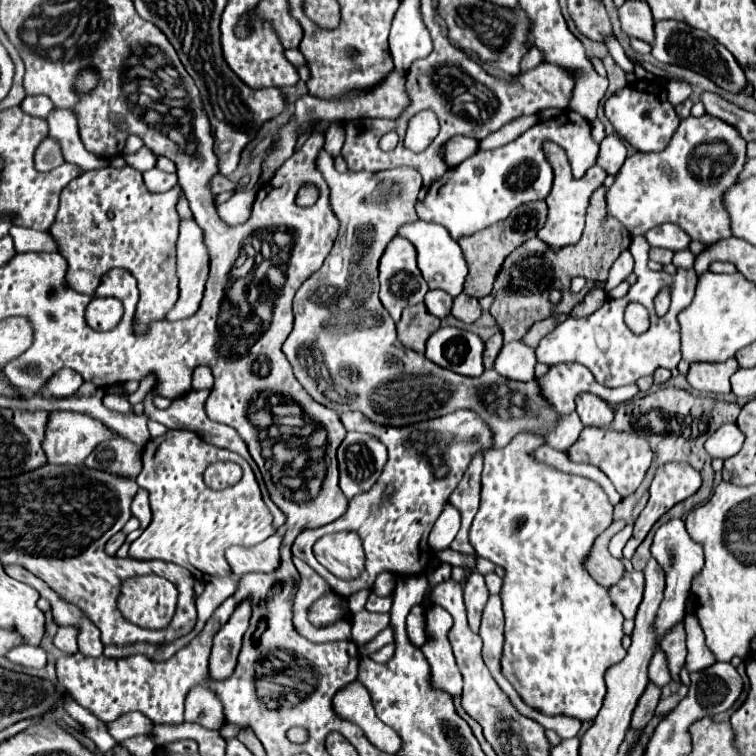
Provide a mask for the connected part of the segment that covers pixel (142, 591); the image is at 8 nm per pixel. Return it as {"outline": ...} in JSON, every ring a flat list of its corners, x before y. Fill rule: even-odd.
{"outline":[[132,577,122,585,118,609,122,615,150,629,162,629,170,623,176,607,176,589,162,577]]}

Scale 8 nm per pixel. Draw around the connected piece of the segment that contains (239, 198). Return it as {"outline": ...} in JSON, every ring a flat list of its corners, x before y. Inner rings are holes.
{"outline":[[246,189,240,191,232,197,232,201,226,201,218,207,218,213,222,219,226,219,226,223,230,225,240,225,244,223,250,215,252,215,252,203,256,199,256,191,254,189]]}

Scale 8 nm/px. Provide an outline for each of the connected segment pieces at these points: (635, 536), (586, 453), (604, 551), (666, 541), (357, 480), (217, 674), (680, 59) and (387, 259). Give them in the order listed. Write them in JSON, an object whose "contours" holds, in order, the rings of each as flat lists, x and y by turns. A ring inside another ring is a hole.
{"contours":[[[670,462,660,465,658,471,656,471,656,475,654,475,654,481,652,481,652,485,650,485,648,505,644,507,644,511,640,513,640,517,634,521,632,537,628,539,628,543,626,543,626,547,624,547,624,557,626,557,626,559,632,559,636,547,643,542,650,531,650,527,652,527,668,509,672,509,676,503,680,503,680,501,684,501,686,497,694,495,694,493,700,489,700,483,702,483,700,473,694,470,688,463]],[[584,427,578,443,574,443,566,453,574,463,590,463,604,471,623,498,632,495,638,489,652,461,652,449,648,447,648,441,644,437,636,433,620,433,606,427,604,429]],[[614,521,598,539,596,539,596,543,594,543,594,547,592,547,592,551,590,551,590,555,588,555,588,561,586,561,586,569,590,571,590,575,600,583,600,585,604,585,604,587,612,587,612,585,616,585,622,577,624,577,624,573,626,573,626,569,624,569,624,563,620,561,620,559,616,559,616,557,612,557,612,555,608,555,608,539,614,535,614,533,618,533,620,529,624,529,624,521]],[[670,519,670,521,662,523,662,525,656,529,654,539,652,539,650,553,652,553,652,557,660,563,660,567,662,567,664,573,666,573,664,601,662,601,660,611,658,611,658,617,656,617,656,631,658,631,660,639,662,639,664,633,666,633,668,629,672,629,678,621,682,621,684,615,686,615,686,601,688,601,688,595,690,595,690,583,692,583,692,579,694,579,694,577,702,571,702,567,704,567,704,553,702,553,700,543,696,543,696,541,688,535,682,519]],[[346,433,338,447,342,493,352,499,354,495,368,491,382,475,386,459,386,447,376,437,366,433]],[[242,603,230,621,216,633,214,647,208,659,208,681,224,681,232,675,236,664,242,635,248,629,250,621,250,605]],[[680,21,656,23,656,39,654,39,652,55,660,63,676,63,676,65,688,67,688,69,708,77,718,87,722,87,730,93,744,93,744,89,748,85,744,71,740,69,736,59,732,59,732,55,728,55,726,47,720,47,720,43,716,43,716,39,712,39,710,35,704,35,704,31,690,29,686,23,680,23]],[[404,237,392,239,380,259,380,301,384,303,392,319,398,321,402,309,408,305,422,303,426,293,428,293,428,283,424,281,416,265,416,247]]]}

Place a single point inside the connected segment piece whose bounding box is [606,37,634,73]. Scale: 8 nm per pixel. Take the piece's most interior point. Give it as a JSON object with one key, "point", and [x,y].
{"point":[615,49]}

